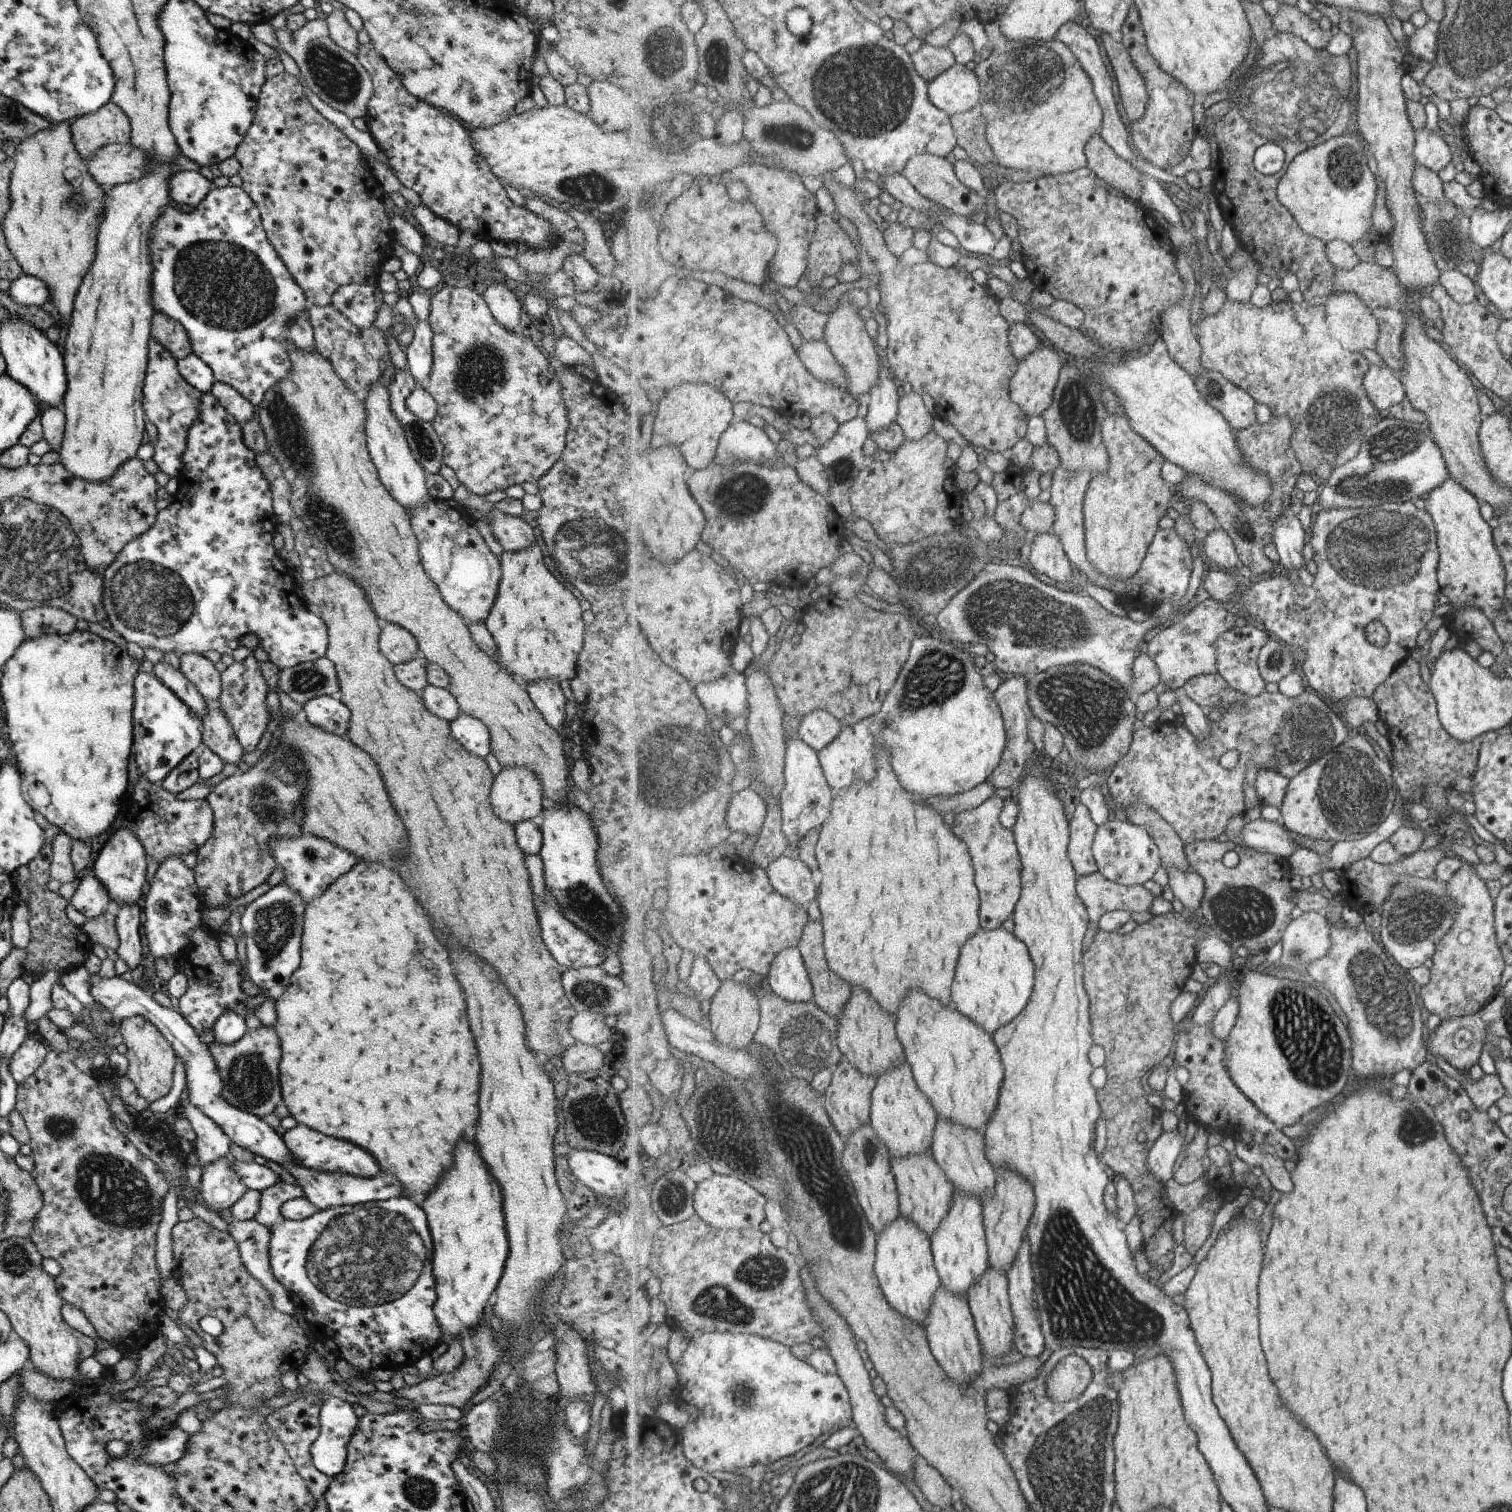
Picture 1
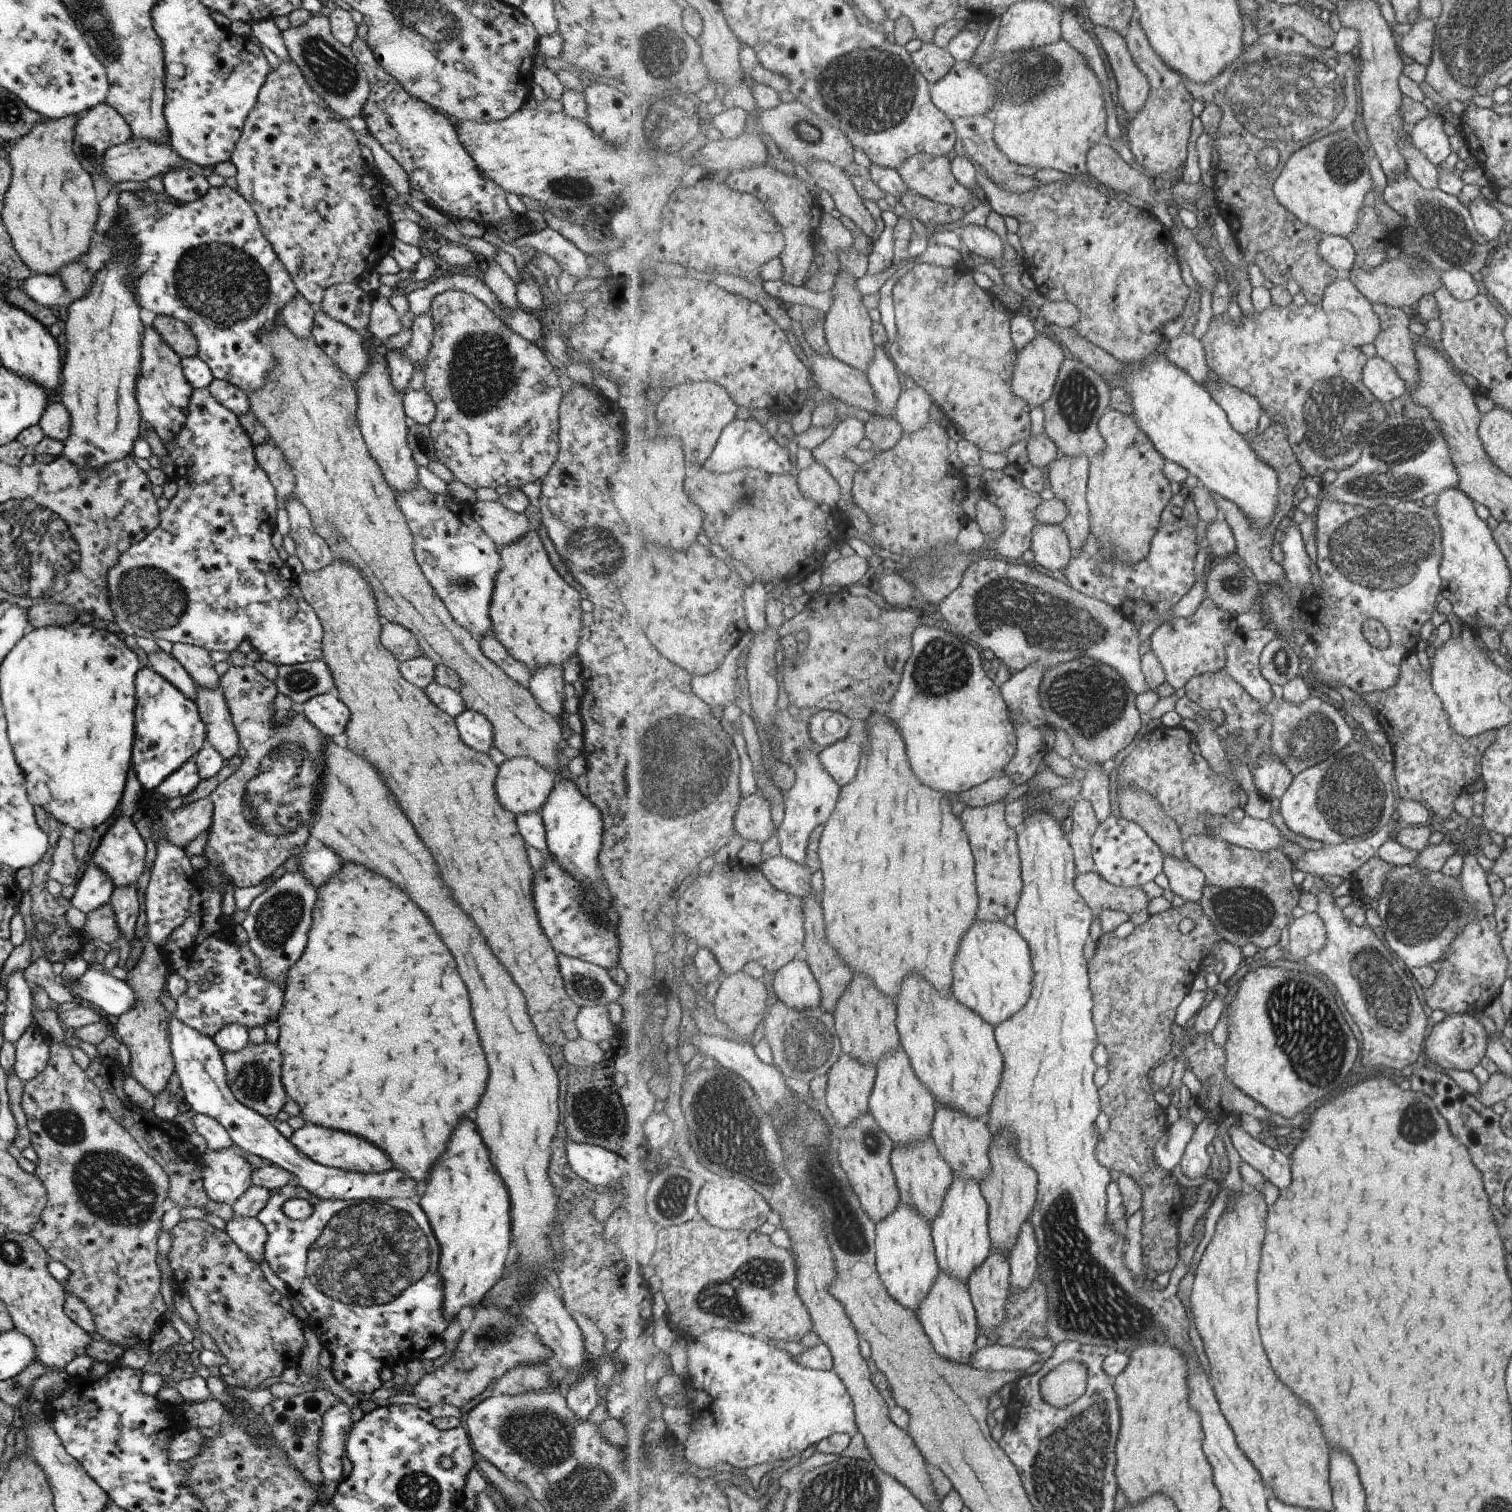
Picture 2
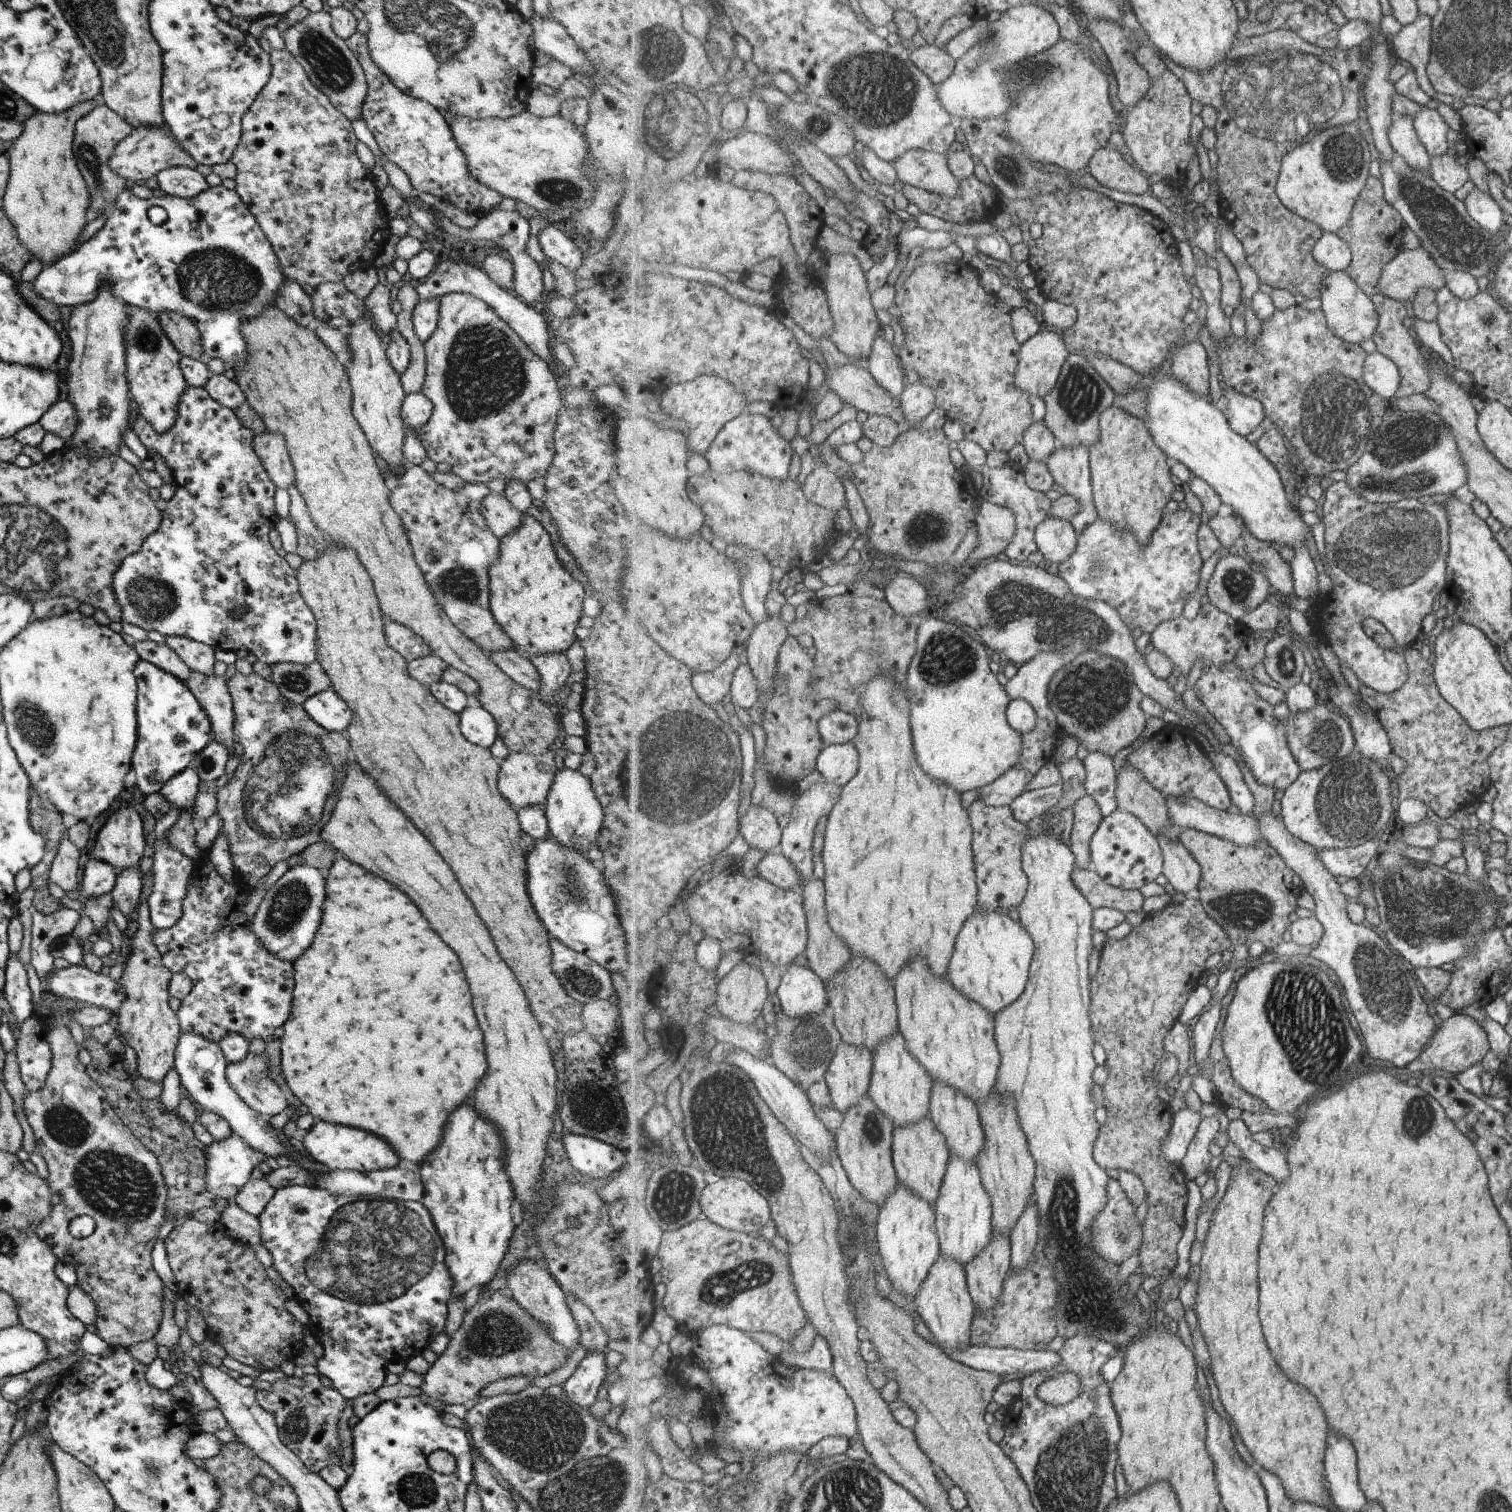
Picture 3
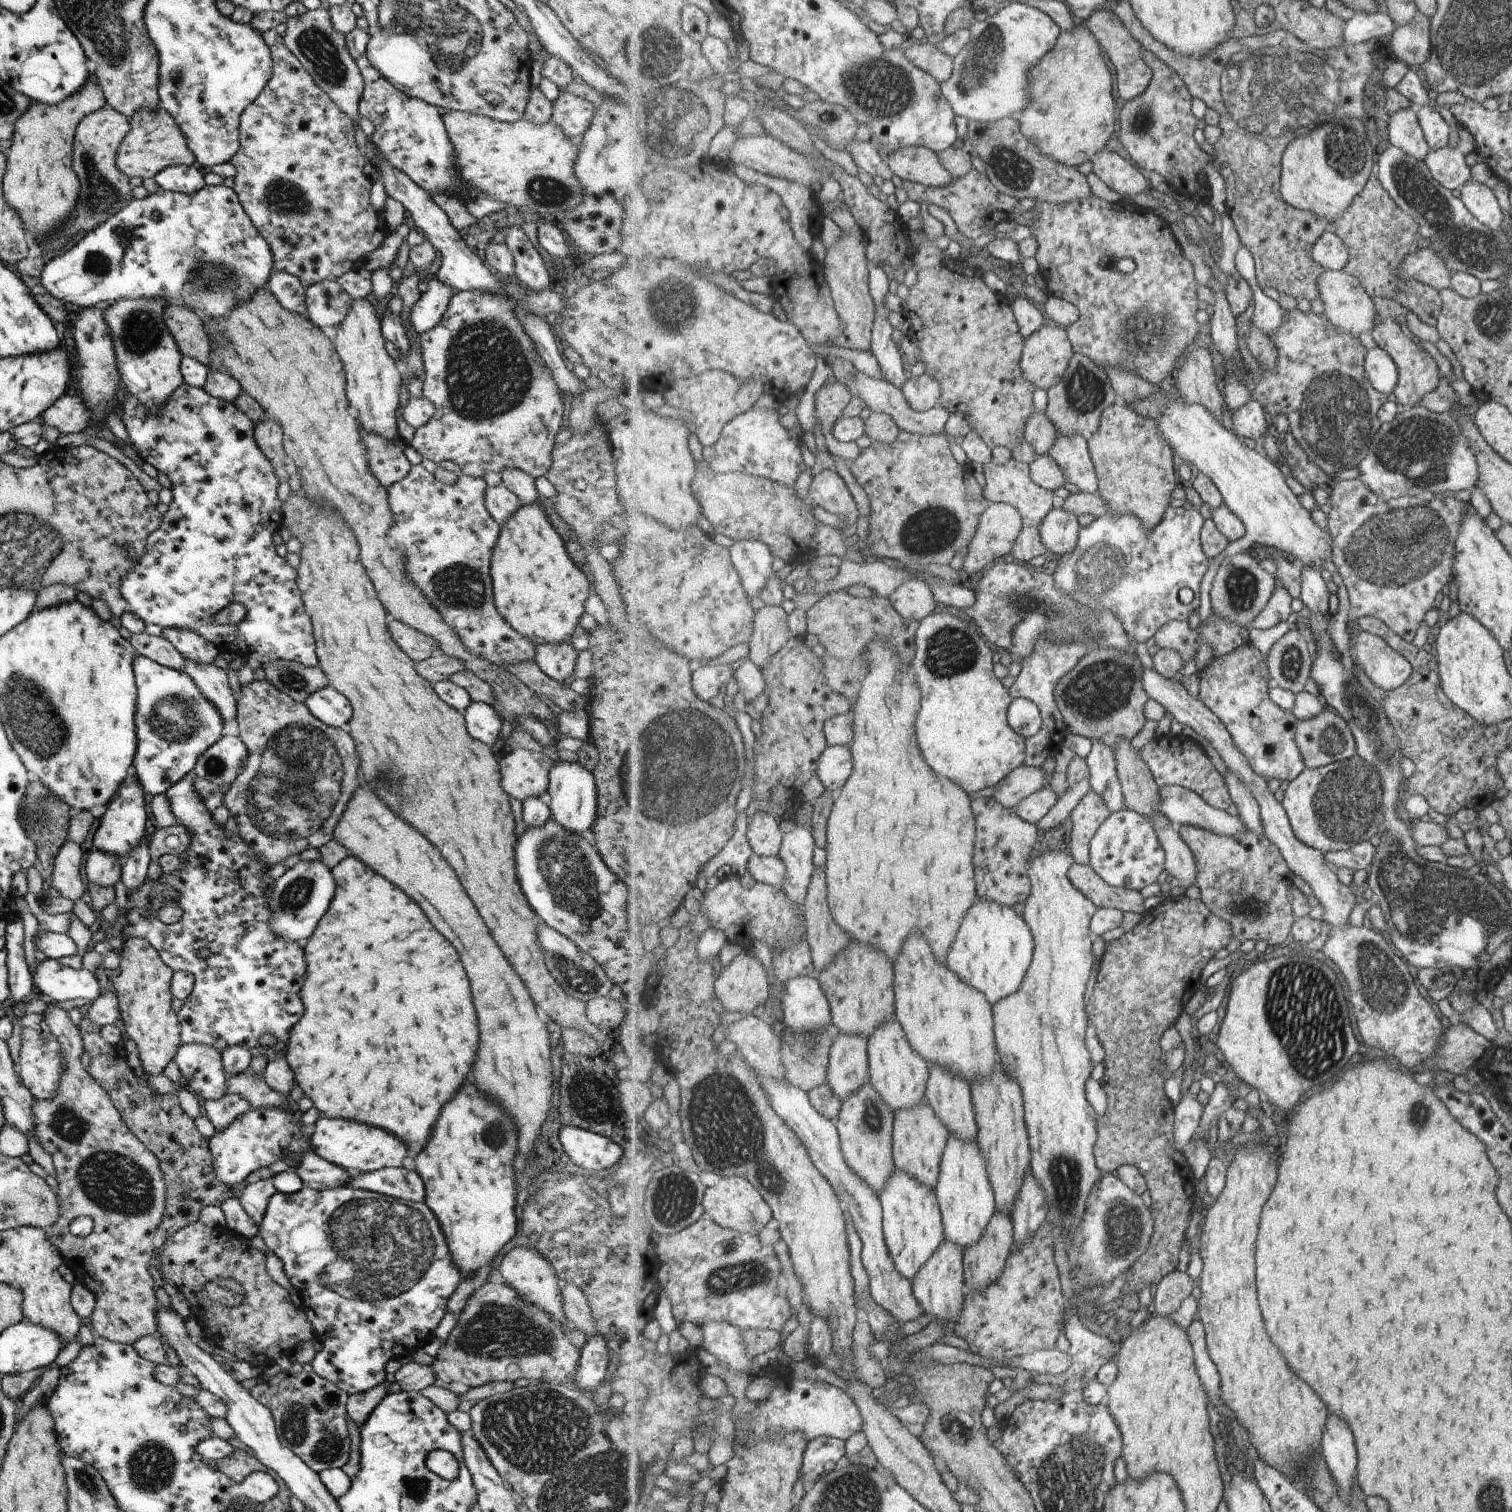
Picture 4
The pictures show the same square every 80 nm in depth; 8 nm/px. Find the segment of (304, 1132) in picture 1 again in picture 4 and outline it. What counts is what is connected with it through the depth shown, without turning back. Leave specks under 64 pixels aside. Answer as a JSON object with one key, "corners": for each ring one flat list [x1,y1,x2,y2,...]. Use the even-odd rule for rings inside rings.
{"corners":[[319,1116,314,1123,315,1128,310,1136,312,1151,327,1162,353,1173,368,1173,385,1167,401,1167,401,1160,407,1154,405,1144,397,1136,381,1130,381,1127,323,1116]]}

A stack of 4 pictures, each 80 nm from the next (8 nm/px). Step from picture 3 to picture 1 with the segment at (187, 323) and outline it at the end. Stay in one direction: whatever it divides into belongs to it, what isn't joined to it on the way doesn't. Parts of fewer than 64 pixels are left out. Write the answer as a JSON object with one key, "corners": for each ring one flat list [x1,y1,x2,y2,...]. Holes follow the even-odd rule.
{"corners":[[153,313,150,318,150,338,163,345,179,361,191,354,185,329,163,313]]}

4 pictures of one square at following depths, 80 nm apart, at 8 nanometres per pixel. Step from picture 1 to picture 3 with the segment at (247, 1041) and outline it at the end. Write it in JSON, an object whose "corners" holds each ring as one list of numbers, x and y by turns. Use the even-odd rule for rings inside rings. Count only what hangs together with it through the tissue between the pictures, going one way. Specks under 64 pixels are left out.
{"corners":[[264,1052,261,1056,253,1056,247,1053,241,1062,231,1063,226,1066,225,1076,233,1092,258,1115,269,1118,279,1114,287,1106,286,1092,281,1090,268,1077,268,1062]]}

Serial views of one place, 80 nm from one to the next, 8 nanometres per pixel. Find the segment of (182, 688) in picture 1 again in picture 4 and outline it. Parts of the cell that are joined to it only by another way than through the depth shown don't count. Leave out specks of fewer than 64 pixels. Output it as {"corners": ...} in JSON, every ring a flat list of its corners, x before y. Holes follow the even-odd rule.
{"corners":[[145,631,131,633,128,640,135,654,149,657,161,666,182,670,183,658,179,651,161,634,152,636]]}

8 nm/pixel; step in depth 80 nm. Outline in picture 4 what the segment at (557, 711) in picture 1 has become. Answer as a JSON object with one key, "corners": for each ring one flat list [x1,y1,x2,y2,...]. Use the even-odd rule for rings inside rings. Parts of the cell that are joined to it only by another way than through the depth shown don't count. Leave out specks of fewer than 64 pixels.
{"corners":[[569,639,560,643,541,643,536,646,534,663,547,677,561,682,574,671,577,655]]}

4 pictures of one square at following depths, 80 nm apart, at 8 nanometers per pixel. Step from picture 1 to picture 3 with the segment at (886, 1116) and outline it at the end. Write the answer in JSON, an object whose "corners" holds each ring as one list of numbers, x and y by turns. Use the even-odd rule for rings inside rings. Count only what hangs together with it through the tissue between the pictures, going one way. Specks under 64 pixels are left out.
{"corners":[[901,1030,881,1041,880,1047,877,1047,873,1053,875,1066,869,1094,877,1106,892,1120,894,1126,916,1125,917,1121,923,1121,925,1117,931,1116,933,1078,908,1049]]}

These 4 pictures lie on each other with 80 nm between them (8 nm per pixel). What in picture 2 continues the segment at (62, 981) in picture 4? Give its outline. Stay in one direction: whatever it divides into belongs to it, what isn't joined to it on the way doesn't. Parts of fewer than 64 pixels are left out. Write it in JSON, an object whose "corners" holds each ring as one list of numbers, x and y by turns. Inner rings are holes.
{"corners":[[88,966,78,979,63,988,72,994,76,1002,85,1000,97,1006,101,1014,110,1022,134,1003,133,991,127,983,115,979,109,973,99,972]]}

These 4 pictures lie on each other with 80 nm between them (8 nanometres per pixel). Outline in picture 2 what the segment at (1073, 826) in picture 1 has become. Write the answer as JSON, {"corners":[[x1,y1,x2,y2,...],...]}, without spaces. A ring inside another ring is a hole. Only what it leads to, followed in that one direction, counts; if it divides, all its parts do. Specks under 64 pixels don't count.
{"corners":[[1078,798,1074,802,1070,843,1076,858,1076,869,1085,874,1095,870,1092,838,1101,822,1090,800]]}

